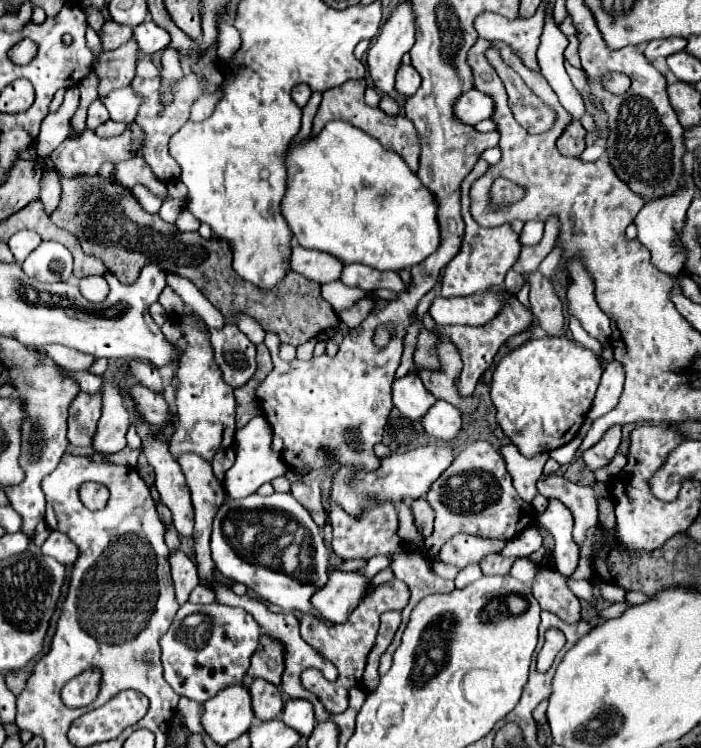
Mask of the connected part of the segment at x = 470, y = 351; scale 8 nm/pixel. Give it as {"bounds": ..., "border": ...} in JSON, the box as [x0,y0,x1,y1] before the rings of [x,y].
{"bounds":[439,298,533,394],"border":[[[515,298],[515,302],[511,302],[511,306],[507,306],[507,310],[499,314],[499,318],[495,318],[495,322],[487,322],[487,326],[441,326],[439,332],[459,348],[459,354],[463,360],[463,372],[459,376],[459,390],[463,390],[463,394],[473,394],[477,380],[491,366],[495,354],[507,342],[507,338],[527,330],[531,324],[533,324],[533,314],[527,308],[523,308],[521,302]]]}

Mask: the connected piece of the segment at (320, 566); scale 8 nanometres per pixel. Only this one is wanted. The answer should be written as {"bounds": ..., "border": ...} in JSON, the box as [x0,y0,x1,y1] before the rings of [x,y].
{"bounds":[211,492,329,621],"border":[[[289,492],[271,496],[251,494],[249,498],[241,500],[227,498],[213,518],[211,556],[215,568],[225,578],[245,584],[247,588],[255,590],[265,602],[283,608],[284,613],[293,613],[299,621],[303,614],[319,616],[319,612],[311,604],[311,596],[329,580],[329,548],[325,546],[323,530],[317,528],[311,514]]]}

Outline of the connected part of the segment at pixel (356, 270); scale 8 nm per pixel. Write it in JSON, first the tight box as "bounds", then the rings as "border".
{"bounds":[339,264,405,294],"border":[[[363,264],[343,266],[343,272],[341,272],[339,280],[345,286],[357,286],[365,292],[373,292],[373,290],[379,290],[379,288],[387,288],[387,290],[393,290],[397,294],[405,292],[405,284],[401,282],[399,274],[377,272],[377,270],[371,270],[369,266],[363,266]]]}

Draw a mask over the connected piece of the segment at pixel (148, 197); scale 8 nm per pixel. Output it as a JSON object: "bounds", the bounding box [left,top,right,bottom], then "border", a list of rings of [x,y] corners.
{"bounds":[131,186,161,214],"border":[[[135,186],[131,192],[133,192],[135,200],[137,200],[147,212],[151,212],[151,214],[157,214],[157,212],[159,212],[159,208],[161,208],[161,200],[155,198],[145,186]]]}

